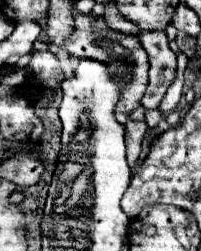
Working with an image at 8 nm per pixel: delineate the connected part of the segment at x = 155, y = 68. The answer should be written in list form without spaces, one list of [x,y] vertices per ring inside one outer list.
[[[163,31],[141,33],[141,45],[149,55],[149,87],[141,99],[141,107],[157,109],[165,91],[177,75],[177,55],[169,49],[169,41]]]

